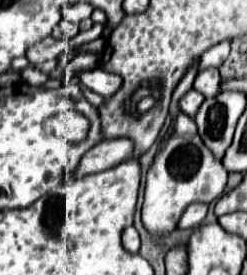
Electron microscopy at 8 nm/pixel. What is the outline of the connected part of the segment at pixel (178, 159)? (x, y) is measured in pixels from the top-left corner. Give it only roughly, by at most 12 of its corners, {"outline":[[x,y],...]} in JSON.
{"outline":[[180,113],[146,173],[144,227],[158,243],[228,171]]}

